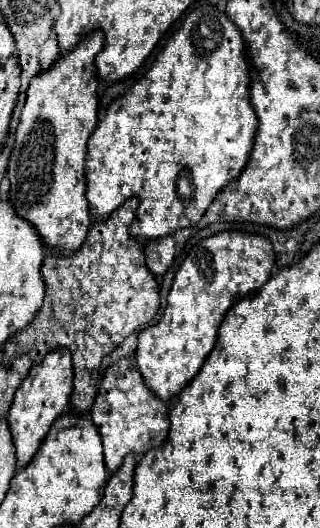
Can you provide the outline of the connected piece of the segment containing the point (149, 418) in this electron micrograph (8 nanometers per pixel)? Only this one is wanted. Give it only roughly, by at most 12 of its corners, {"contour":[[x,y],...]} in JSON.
{"contour":[[134,355],[104,369],[90,417],[110,473],[168,437]]}

